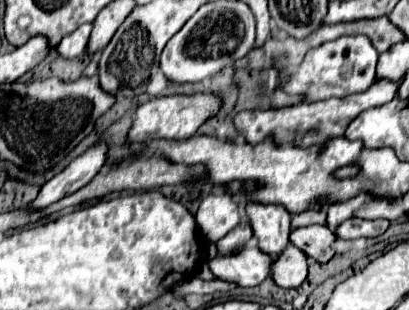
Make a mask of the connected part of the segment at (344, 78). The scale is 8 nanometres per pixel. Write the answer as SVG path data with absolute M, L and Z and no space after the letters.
M338 37L316 49L310 49L302 65L294 71L284 71L278 77L278 85L292 95L304 95L310 101L320 101L326 97L346 97L350 93L360 93L370 87L376 77L378 51L368 37Z

